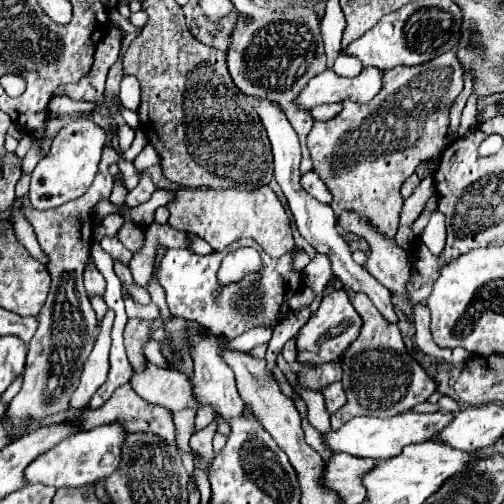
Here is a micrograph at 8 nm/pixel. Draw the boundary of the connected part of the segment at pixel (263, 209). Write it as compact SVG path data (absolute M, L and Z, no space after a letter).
M258 187L252 191L240 191L240 189L174 189L174 199L166 205L170 219L168 223L178 231L190 231L200 235L210 243L214 251L226 249L232 241L242 237L252 237L256 243L270 255L270 257L282 257L282 253L288 253L294 249L294 239L290 231L290 219L276 197L276 193L270 187Z

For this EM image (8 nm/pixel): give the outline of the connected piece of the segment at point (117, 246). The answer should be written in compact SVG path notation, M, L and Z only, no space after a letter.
M112 237L112 239L102 239L102 241L100 241L100 247L102 247L114 261L120 261L120 263L124 263L124 265L128 265L128 261L132 259L132 253L130 253L116 237Z

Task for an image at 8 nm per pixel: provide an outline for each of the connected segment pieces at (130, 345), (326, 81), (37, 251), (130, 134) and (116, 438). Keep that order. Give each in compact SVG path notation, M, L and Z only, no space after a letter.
M168 307L160 309L160 317L156 319L128 319L124 327L124 345L134 373L142 373L146 369L148 359L144 355L144 345L150 339L150 331L162 329L170 319L172 319L172 313Z
M364 67L360 75L354 79L340 77L332 69L326 69L318 77L312 77L306 85L298 103L302 109L312 109L320 103L340 103L340 101L356 101L368 103L382 89L382 71L374 67Z
M16 213L16 215L14 215L14 225L16 225L16 237L18 237L18 241L28 249L28 253L30 253L36 261L48 265L48 255L40 249L32 227L30 227L30 223L26 221L26 217L24 217L22 213Z
M114 113L114 121L118 123L118 137L120 137L120 149L122 151L126 151L130 145L132 145L132 141L134 141L134 135L136 135L136 131L132 129L132 127L128 127L126 123L124 123L124 119L120 117L120 113Z
M120 421L70 435L66 441L60 441L58 445L54 445L52 449L48 449L46 453L34 459L34 463L30 463L26 469L26 479L28 483L44 483L56 489L84 487L96 481L104 481L120 465L120 455L122 455L122 445L126 441L126 435L128 435L126 427Z

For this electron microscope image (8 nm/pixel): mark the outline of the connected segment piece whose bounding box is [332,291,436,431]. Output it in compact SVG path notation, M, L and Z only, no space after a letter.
M362 291L354 295L354 309L362 315L362 331L360 337L346 349L342 355L344 377L342 385L348 395L348 403L332 415L332 429L340 429L346 421L358 415L372 415L380 419L388 419L412 409L416 403L426 401L434 391L434 381L426 375L426 371L414 361L414 357L406 351L402 335L396 325L384 321L370 301L370 297Z

